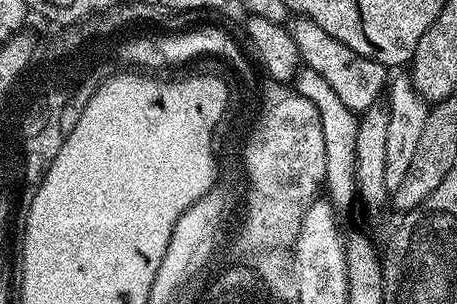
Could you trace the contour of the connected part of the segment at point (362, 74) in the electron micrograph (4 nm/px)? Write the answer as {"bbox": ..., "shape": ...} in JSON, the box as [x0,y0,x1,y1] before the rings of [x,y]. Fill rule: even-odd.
{"bbox":[291,18,389,114],"shape":[[[299,18],[296,21],[296,24],[293,24],[291,28],[291,37],[297,42],[300,61],[309,70],[317,70],[317,74],[321,74],[321,78],[325,78],[325,82],[329,82],[329,87],[340,96],[341,102],[345,102],[345,106],[349,106],[351,112],[361,114],[373,105],[380,103],[381,97],[389,87],[387,65],[381,62],[373,62],[373,58],[365,58],[361,54],[349,50],[349,46],[345,46],[345,42],[337,42],[337,38],[333,38],[333,34],[325,34],[325,30],[321,30],[321,26],[317,26],[317,22],[306,18]]]}

